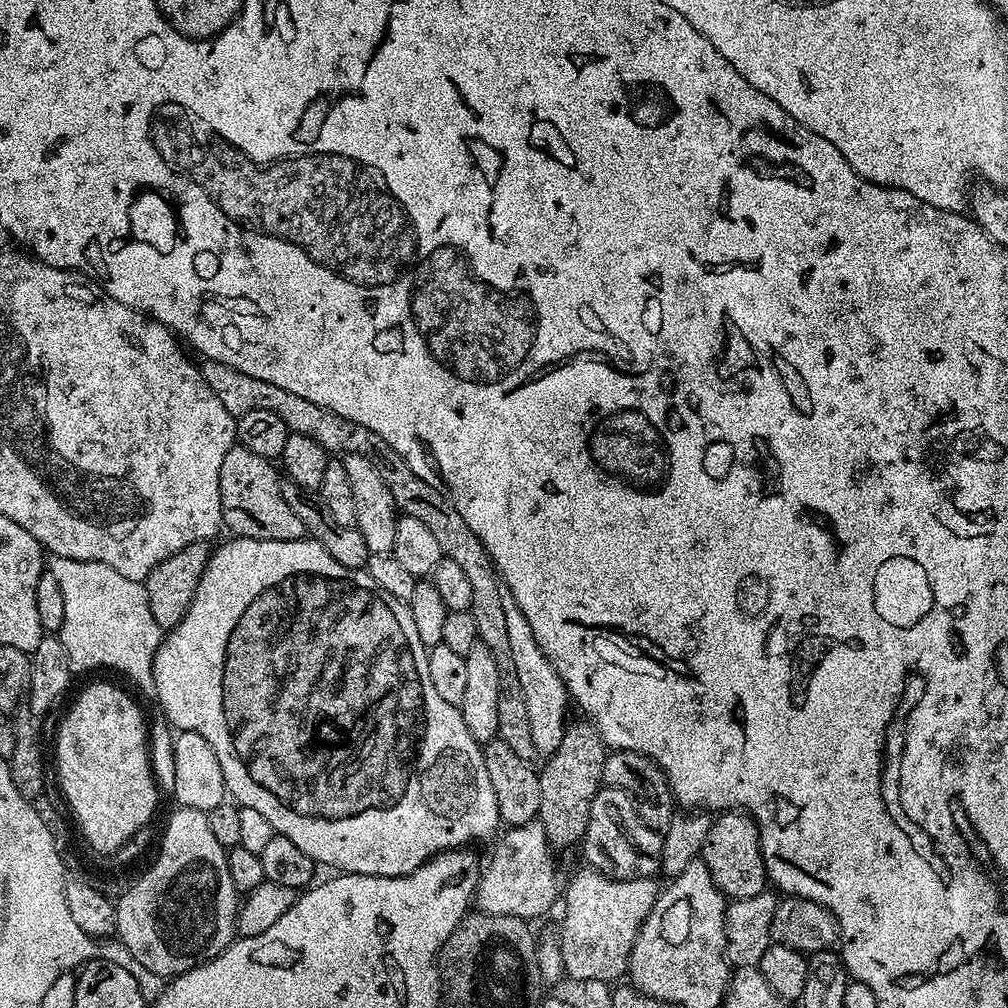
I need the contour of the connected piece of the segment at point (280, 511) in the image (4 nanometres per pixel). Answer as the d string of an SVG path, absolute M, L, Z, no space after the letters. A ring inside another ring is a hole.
M239 446L226 454L220 475L220 501L222 502L223 527L229 528L233 537L245 536L255 540L290 542L305 539L302 518L286 506L282 498L281 473L273 461L258 458L258 454Z

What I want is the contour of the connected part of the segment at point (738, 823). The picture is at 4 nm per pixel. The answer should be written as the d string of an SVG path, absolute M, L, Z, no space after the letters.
M724 810L713 819L710 830L706 830L706 842L702 842L699 859L704 861L706 870L710 870L714 886L718 886L729 901L754 898L754 894L762 894L769 883L760 849L760 828L743 810Z

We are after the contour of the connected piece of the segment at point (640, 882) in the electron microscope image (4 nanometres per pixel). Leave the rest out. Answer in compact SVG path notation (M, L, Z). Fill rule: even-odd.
M583 870L572 876L572 881L567 881L562 892L562 904L564 900L564 921L560 924L558 935L560 949L562 950L562 962L564 963L564 976L567 979L583 982L586 980L606 980L616 982L619 976L623 977L628 970L628 961L631 960L631 947L634 946L636 935L647 915L655 906L658 895L658 884L655 879L643 876L637 880L615 880L601 872Z

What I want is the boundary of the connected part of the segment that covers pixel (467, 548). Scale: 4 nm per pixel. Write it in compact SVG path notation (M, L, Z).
M204 360L199 365L204 381L218 402L226 406L231 416L239 418L242 414L250 414L250 410L266 410L278 414L282 422L286 422L289 432L306 434L318 442L330 454L347 454L361 456L378 470L382 482L386 482L390 494L394 494L397 509L405 516L418 518L427 526L434 538L438 538L438 546L447 559L458 562L458 567L470 578L470 587L474 593L471 611L474 622L478 626L479 643L488 647L490 654L494 654L494 662L498 662L498 738L518 754L518 758L532 762L538 753L534 746L534 738L530 735L530 718L526 711L526 697L522 695L522 686L518 683L518 674L514 671L514 658L510 654L510 641L506 630L506 610L502 610L502 597L498 594L501 581L492 564L490 554L482 546L478 534L462 519L462 514L454 510L440 488L430 486L430 482L422 482L410 466L400 457L390 445L382 442L374 430L366 430L358 422L350 422L350 418L342 418L342 414L334 414L334 410L326 410L314 406L314 402L306 402L299 394L290 394L290 390L282 390L282 386L273 386L271 382L262 382L262 378L250 378L250 374L242 374L222 362Z

